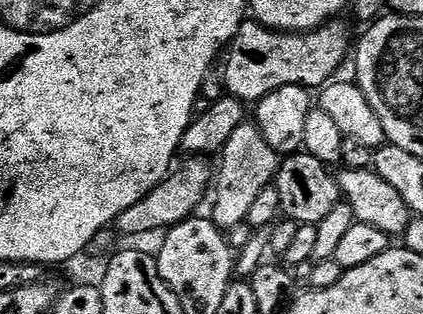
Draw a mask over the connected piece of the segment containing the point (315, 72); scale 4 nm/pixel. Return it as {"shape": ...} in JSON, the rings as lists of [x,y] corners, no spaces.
{"shape":[[[245,20],[226,50],[228,63],[222,68],[226,91],[245,104],[255,104],[283,86],[323,87],[337,77],[336,69],[353,46],[354,34],[352,38],[344,20],[333,20],[307,32],[281,32]]]}

